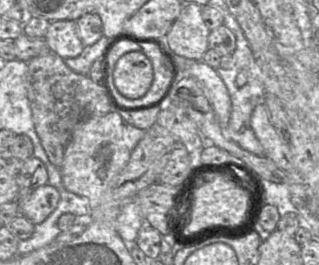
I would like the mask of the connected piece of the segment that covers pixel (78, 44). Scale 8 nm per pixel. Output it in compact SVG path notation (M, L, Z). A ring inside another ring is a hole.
M51 21L44 36L48 50L63 59L74 58L81 54L85 45L76 33L75 21Z

